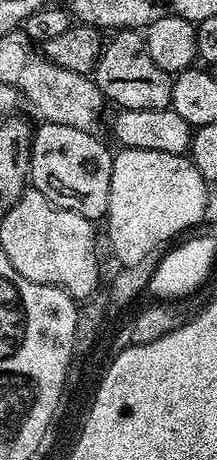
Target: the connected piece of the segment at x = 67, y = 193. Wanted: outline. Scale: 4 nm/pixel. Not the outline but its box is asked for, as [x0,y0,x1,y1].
[29,122,113,221]

